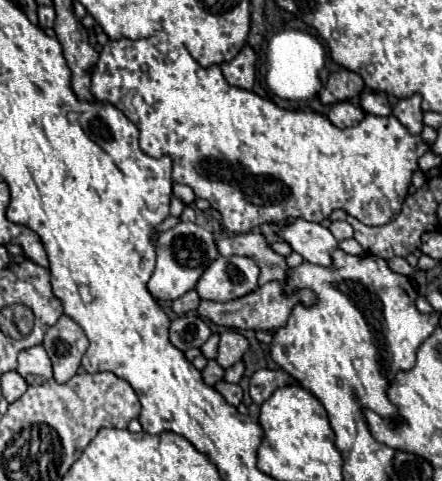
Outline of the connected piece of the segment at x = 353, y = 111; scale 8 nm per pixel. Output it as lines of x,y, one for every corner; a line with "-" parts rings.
339,102
339,104
333,104
329,114
327,114
327,120
331,120
331,124
335,124
337,128
347,128
347,126
355,126
359,124
359,120
365,118
365,112
351,104
351,102

